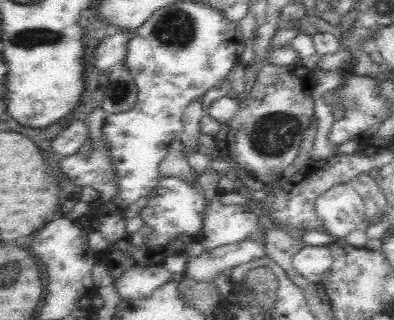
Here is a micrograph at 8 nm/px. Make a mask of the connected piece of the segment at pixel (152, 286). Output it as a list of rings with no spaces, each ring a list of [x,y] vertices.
[[[163,265],[150,268],[134,267],[117,275],[114,285],[119,301],[131,304],[148,299],[158,287],[172,279],[171,273]]]

